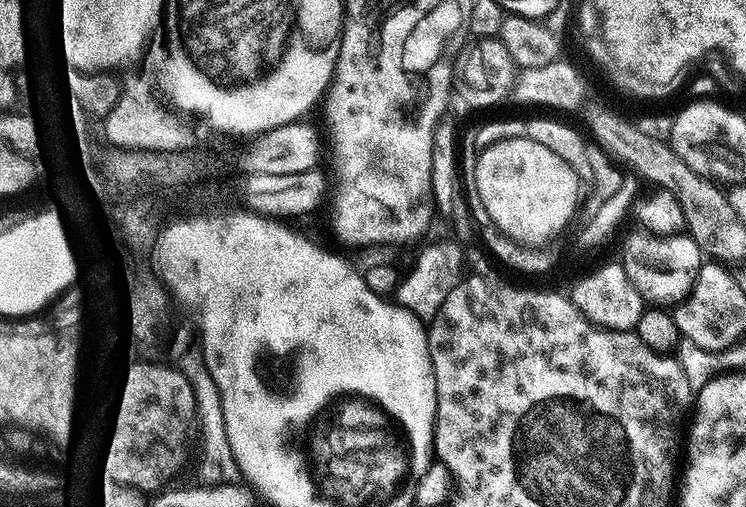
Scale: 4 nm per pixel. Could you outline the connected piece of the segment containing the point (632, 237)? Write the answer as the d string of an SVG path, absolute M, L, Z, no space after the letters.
M634 228L624 240L620 263L645 301L656 306L675 306L690 294L702 263L702 253L687 234L653 237L650 231Z

